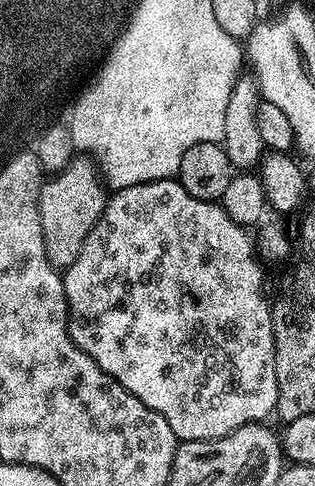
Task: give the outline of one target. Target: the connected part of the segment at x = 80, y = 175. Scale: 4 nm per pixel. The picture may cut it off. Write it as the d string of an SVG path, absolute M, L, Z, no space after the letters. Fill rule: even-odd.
M85 158L70 160L66 168L50 175L42 183L37 194L39 226L43 234L45 254L54 268L58 270L69 268L71 262L79 256L79 250L87 234L97 224L97 219L105 208L106 199L107 192L99 179L98 171Z

